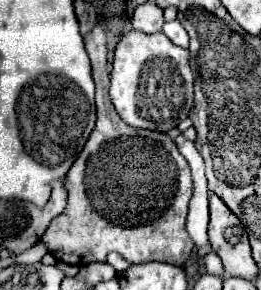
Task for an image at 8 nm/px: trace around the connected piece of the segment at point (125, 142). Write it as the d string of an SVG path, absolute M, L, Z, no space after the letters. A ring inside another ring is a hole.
M101 24L85 36L85 50L91 58L97 86L97 124L83 152L67 172L67 208L51 222L41 240L57 260L75 266L105 262L109 252L119 252L131 264L157 260L181 266L195 248L185 230L193 194L189 164L167 134L149 130L139 132L127 126L115 112L109 98L107 44ZM147 196L157 196L157 214L147 214L147 206L151 204Z

